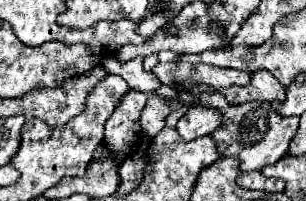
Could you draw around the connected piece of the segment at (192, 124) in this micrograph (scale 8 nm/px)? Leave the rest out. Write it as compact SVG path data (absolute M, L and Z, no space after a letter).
M201 84L190 88L190 94L194 98L192 108L188 108L186 116L182 116L176 124L178 134L188 142L194 138L210 135L222 123L219 113L213 113L211 108L200 105L198 98L203 92L211 93L211 86L207 87L206 84Z

